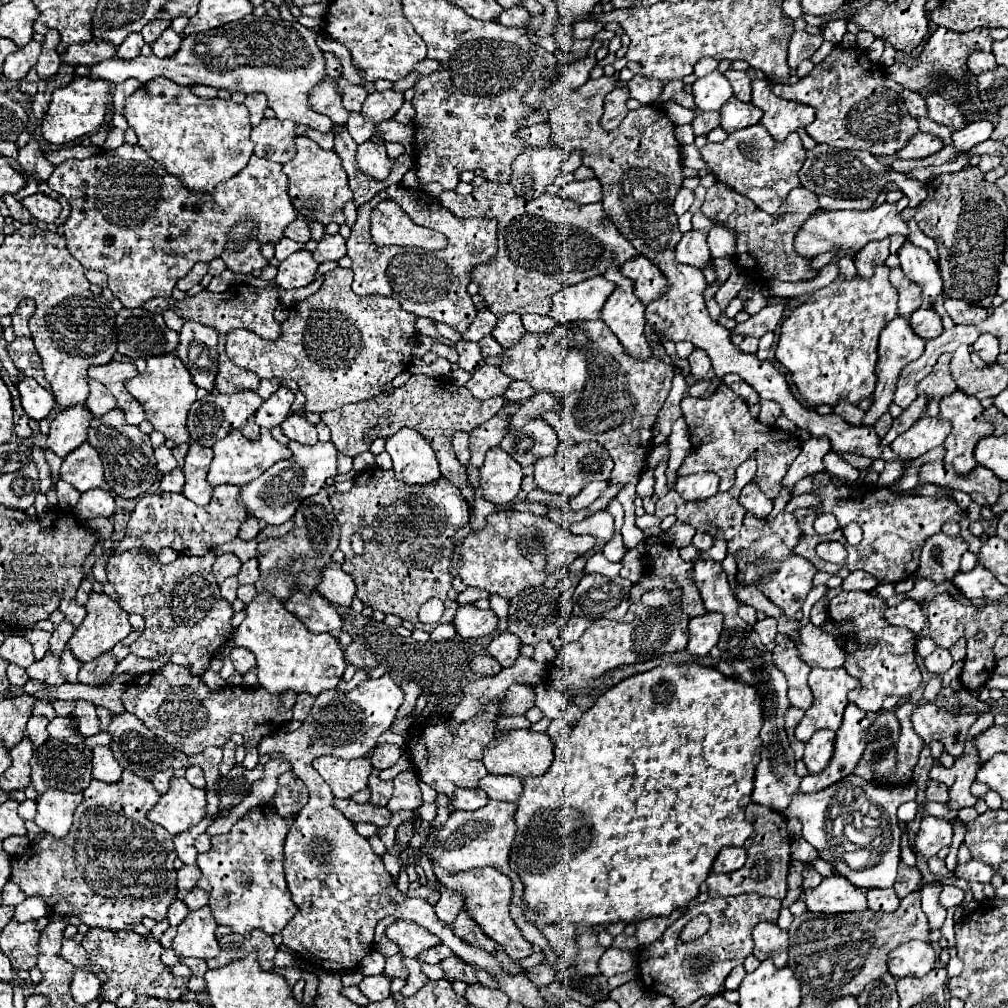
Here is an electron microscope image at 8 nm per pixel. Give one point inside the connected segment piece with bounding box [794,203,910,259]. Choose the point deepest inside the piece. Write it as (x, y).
(825, 230)

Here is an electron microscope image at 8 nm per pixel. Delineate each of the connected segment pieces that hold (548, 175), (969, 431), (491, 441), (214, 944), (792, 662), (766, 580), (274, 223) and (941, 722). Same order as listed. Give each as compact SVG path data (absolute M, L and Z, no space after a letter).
M556 145L528 147L514 159L510 183L520 197L536 199L560 175L566 157L568 155Z
M954 391L952 395L948 395L948 397L944 397L940 401L940 417L948 419L952 423L952 433L948 435L948 439L944 443L944 447L946 447L944 461L954 465L954 469L958 473L962 473L962 475L976 467L976 461L974 461L974 447L976 447L976 443L982 437L988 437L988 435L994 433L994 425L984 421L982 413L984 413L984 407L980 405L980 401L976 397L968 397L962 391Z
M506 401L506 405L492 419L488 419L486 423L482 423L482 427L476 427L470 433L470 453L472 453L470 465L480 469L484 463L486 451L502 443L502 439L510 429L510 419L518 411L518 407L522 407L522 403Z
M210 907L190 911L188 917L178 925L178 935L172 941L172 949L182 957L210 959L220 953L220 943L214 935L218 923Z
M782 637L782 641L778 641L776 649L772 651L774 665L786 675L790 705L808 709L812 705L812 691L808 687L810 665L800 659L798 651L788 651L786 643L788 643L788 637Z
M746 513L740 533L728 541L728 553L736 557L738 565L736 579L744 585L756 585L774 605L784 609L786 617L794 617L802 609L802 603L812 589L812 577L818 571L808 559L794 559L794 547L800 539L802 529L792 513L778 513L772 521Z
M128 143L88 159L56 165L48 185L64 195L72 207L62 227L68 251L84 269L104 271L110 291L128 309L142 307L152 297L170 297L176 281L194 263L210 263L220 257L234 223L256 219L260 223L260 245L276 245L286 225L298 219L288 199L288 177L282 165L256 155L250 157L242 173L206 195L188 191L182 181L162 171L146 151Z
M936 703L918 705L912 715L912 725L924 743L940 741L948 755L958 759L964 749L968 729L978 719L978 713L950 713Z

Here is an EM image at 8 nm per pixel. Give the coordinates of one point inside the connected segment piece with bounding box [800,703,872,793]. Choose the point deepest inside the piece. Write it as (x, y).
(851, 738)

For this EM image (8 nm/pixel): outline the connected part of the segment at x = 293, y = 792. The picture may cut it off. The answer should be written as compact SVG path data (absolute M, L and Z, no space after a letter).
M286 771L278 777L278 789L274 793L274 807L282 817L292 817L308 803L308 789L296 777L294 771Z

